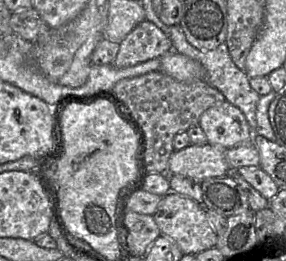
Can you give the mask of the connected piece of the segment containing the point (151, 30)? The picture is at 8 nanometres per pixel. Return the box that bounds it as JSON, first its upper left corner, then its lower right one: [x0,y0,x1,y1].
[112,20,172,69]

